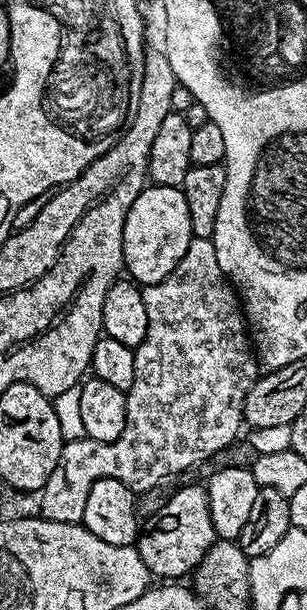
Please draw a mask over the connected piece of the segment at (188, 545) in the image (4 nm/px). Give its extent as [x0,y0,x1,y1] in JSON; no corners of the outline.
[138,485,218,580]

